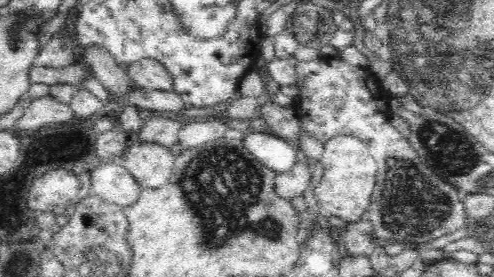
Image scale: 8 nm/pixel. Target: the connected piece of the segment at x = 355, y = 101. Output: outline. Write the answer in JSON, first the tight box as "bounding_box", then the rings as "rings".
{"bounding_box":[294,57,466,247],"rings":[[[336,57],[300,61],[295,66],[299,90],[299,100],[295,100],[294,110],[301,120],[302,131],[316,138],[322,145],[339,135],[351,135],[362,140],[370,149],[377,163],[375,190],[366,219],[372,224],[372,234],[376,243],[401,243],[407,247],[424,246],[438,238],[450,236],[466,224],[463,197],[454,187],[443,182],[430,170],[416,153],[410,149],[408,138],[393,128],[390,121],[392,94],[384,91],[386,85],[374,78],[368,68],[354,66]]]}

